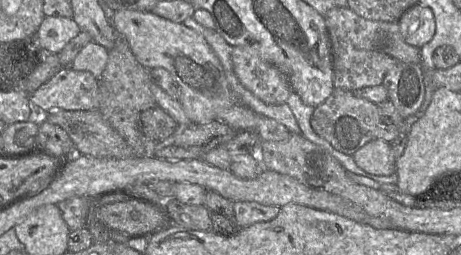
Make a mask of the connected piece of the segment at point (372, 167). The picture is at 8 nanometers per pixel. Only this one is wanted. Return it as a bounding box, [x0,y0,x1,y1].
[353,139,396,176]

